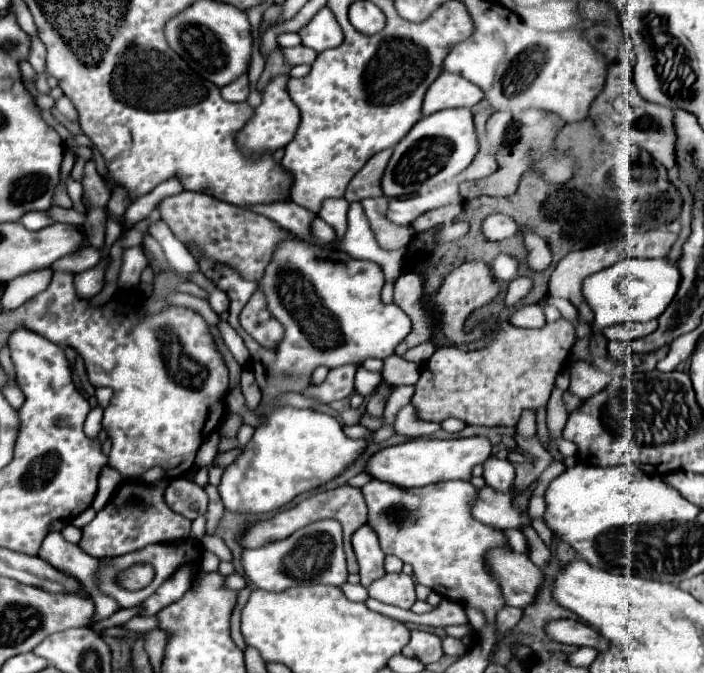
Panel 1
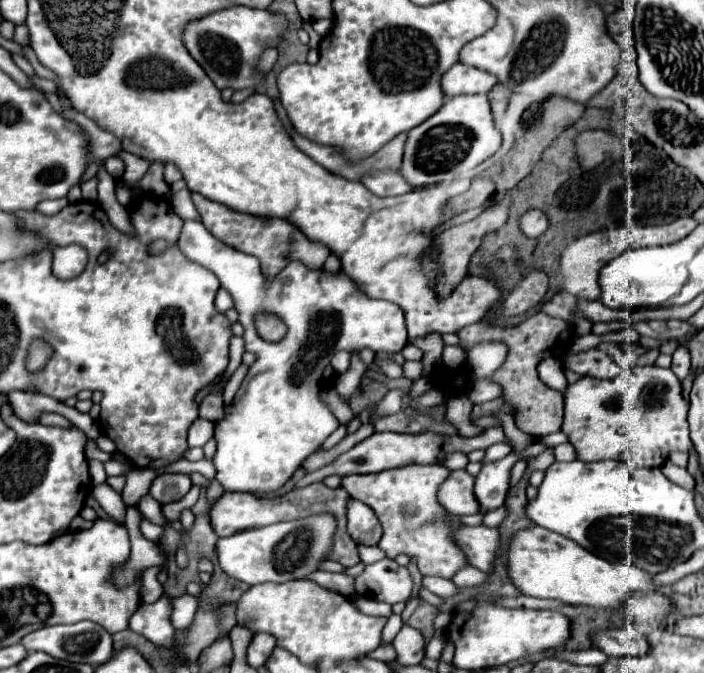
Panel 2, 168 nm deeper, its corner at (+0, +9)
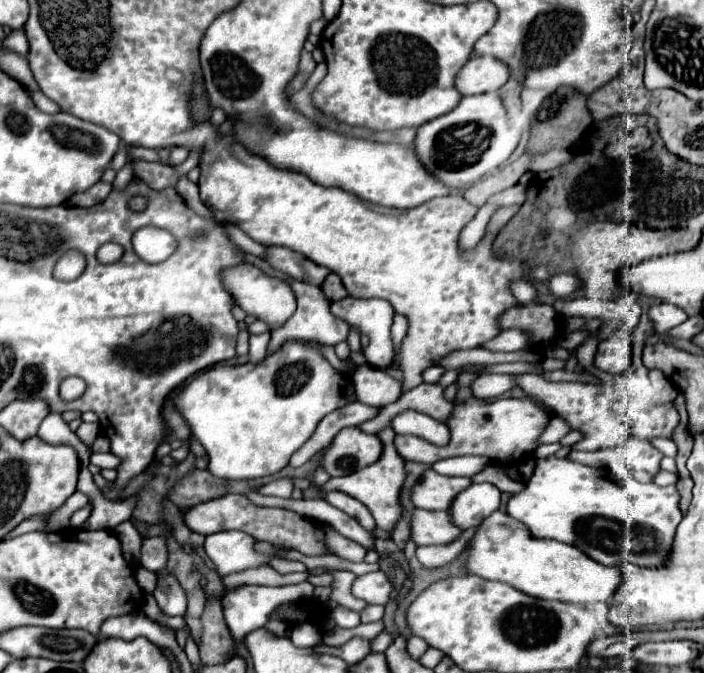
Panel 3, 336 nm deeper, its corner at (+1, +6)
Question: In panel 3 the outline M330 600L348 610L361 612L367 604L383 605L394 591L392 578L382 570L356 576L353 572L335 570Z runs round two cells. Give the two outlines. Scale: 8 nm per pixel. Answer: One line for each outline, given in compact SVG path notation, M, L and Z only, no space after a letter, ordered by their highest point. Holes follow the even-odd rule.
M335 570L331 573L334 578L330 600L336 601L339 606L348 610L361 612L367 605L362 599L357 599L352 594L352 583L356 579L353 572Z
M382 570L356 576L352 583L352 594L367 604L383 605L390 601L394 591L392 578Z

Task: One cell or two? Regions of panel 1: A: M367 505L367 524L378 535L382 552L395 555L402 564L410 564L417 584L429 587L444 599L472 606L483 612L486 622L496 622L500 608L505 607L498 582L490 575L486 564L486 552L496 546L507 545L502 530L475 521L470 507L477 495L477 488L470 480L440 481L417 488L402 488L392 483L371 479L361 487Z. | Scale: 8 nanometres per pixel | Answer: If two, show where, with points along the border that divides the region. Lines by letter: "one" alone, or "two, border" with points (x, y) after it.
A: one

